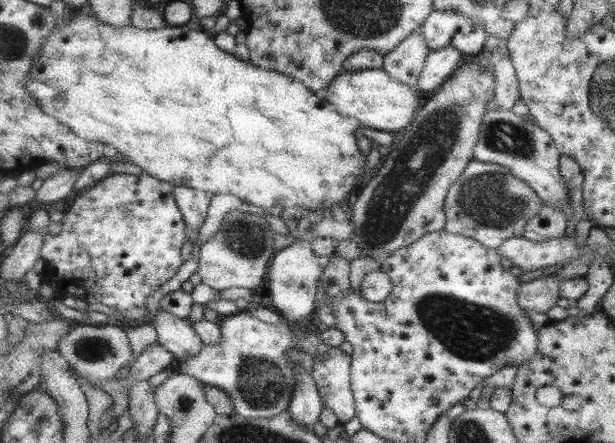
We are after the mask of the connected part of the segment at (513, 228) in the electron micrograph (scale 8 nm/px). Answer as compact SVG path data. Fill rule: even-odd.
M475 160L462 177L457 180L457 183L451 187L447 196L446 207L447 231L473 237L491 248L500 248L511 238L523 237L531 221L540 216L546 206L543 198L535 191L534 186L517 177L512 169L504 165Z

